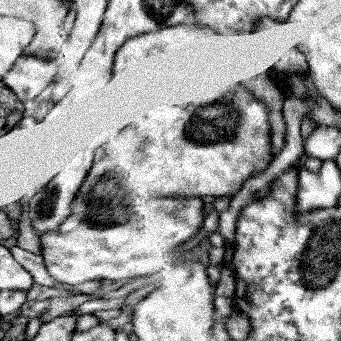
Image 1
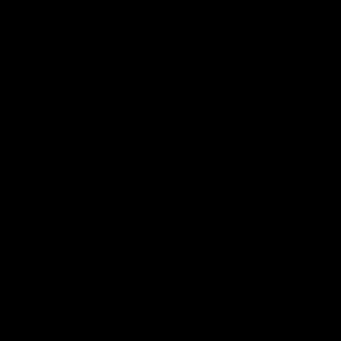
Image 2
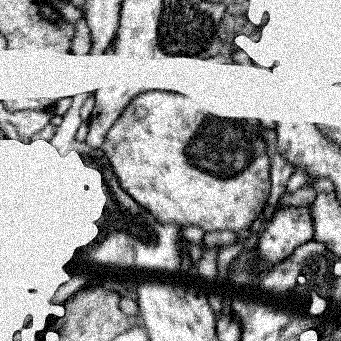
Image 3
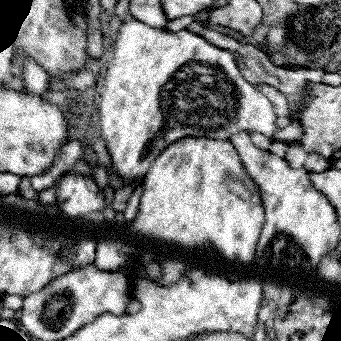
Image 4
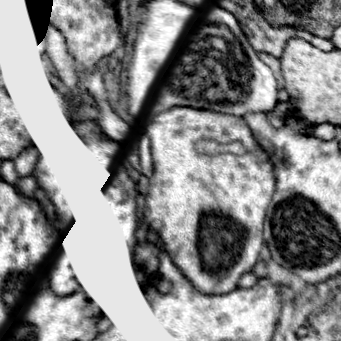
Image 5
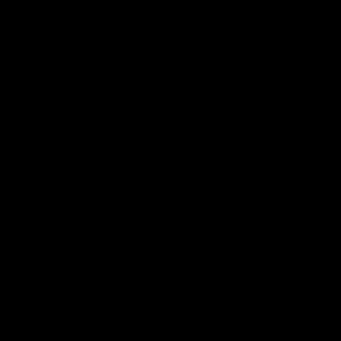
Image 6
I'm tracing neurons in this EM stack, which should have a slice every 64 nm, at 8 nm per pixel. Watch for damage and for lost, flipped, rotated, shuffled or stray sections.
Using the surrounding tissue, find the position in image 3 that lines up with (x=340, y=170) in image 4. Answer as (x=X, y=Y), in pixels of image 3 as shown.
(x=81, y=16)

